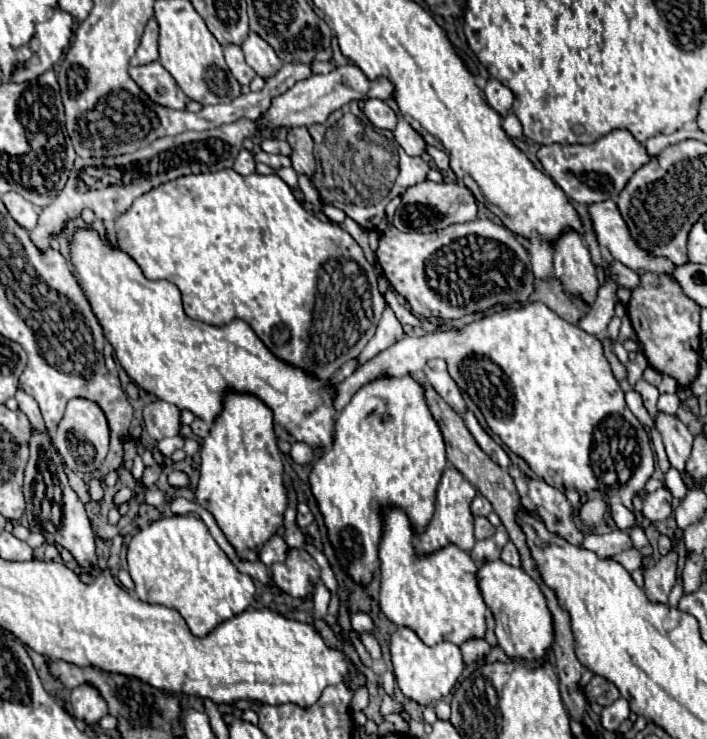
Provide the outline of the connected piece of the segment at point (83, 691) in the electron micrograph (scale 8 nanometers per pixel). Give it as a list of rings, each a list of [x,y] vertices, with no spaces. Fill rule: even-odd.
[[[82,685],[72,689],[70,693],[70,715],[80,723],[96,723],[100,717],[104,717],[106,701],[94,691],[90,685]]]

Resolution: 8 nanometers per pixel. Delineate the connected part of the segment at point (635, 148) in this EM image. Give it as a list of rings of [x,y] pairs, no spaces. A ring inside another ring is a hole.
[[[612,131],[590,145],[542,145],[536,153],[536,157],[542,163],[544,173],[548,173],[570,199],[592,205],[606,199],[616,201],[618,193],[626,187],[630,177],[640,169],[644,163],[648,163],[648,155],[642,143],[638,143],[630,131]],[[616,163],[622,163],[622,171],[616,169]]]

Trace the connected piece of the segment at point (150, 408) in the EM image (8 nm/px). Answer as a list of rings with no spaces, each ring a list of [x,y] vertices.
[[[154,401],[144,407],[144,421],[146,421],[146,433],[160,441],[162,437],[174,437],[180,433],[180,411],[178,407]]]

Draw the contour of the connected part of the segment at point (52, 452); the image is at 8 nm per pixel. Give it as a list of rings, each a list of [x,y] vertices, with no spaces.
[[[32,427],[28,451],[30,457],[24,471],[24,499],[26,499],[26,519],[30,523],[30,531],[42,533],[48,539],[48,543],[66,547],[86,571],[92,571],[92,567],[96,567],[96,545],[94,545],[90,519],[86,515],[84,503],[68,483],[64,461],[52,443],[52,437]]]

